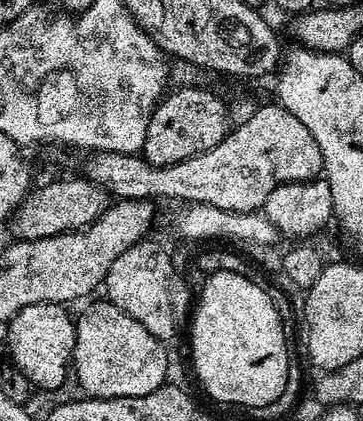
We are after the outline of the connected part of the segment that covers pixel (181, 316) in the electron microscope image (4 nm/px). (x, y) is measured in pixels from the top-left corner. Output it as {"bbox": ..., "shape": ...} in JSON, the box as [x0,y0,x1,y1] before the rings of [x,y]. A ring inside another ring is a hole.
{"bbox":[105,241,188,344],"shape":[[[151,241],[135,242],[125,252],[121,252],[121,256],[117,256],[117,260],[113,260],[113,264],[107,269],[105,279],[107,294],[105,294],[105,298],[106,301],[112,302],[117,308],[121,308],[121,312],[133,316],[133,320],[137,320],[137,324],[141,324],[141,328],[153,332],[155,338],[167,344],[170,343],[170,338],[178,336],[179,329],[182,326],[184,329],[185,323],[188,321],[187,286],[183,283],[178,268],[171,263],[170,256],[157,243]]]}

